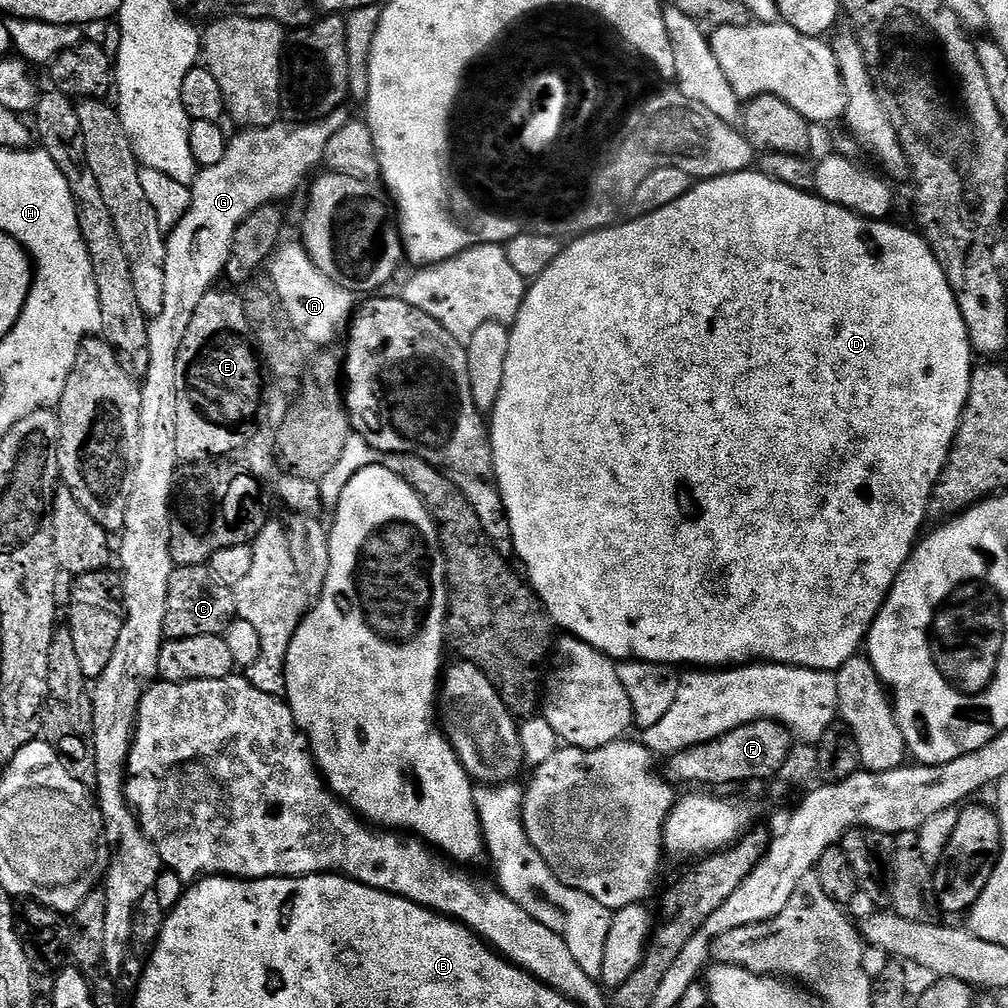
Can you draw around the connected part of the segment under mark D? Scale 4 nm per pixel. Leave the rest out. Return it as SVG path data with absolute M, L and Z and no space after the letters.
M732 170L726 176L701 179L689 192L682 194L678 202L670 202L670 206L662 206L662 210L646 212L632 219L636 220L617 223L599 232L583 233L569 243L572 244L569 248L568 245L561 247L558 258L554 258L554 262L546 266L541 276L535 277L527 285L522 310L515 324L511 325L510 354L506 354L502 394L498 394L498 402L490 413L490 439L496 481L510 518L515 559L524 563L526 579L544 603L553 625L557 629L564 628L560 630L567 635L577 636L614 661L641 660L673 666L688 664L684 666L696 670L719 670L749 662L767 662L836 673L850 657L861 651L874 618L888 597L888 591L892 589L908 555L918 543L924 515L927 517L930 512L932 487L940 481L941 474L948 466L948 455L952 453L952 443L960 425L962 410L968 401L974 371L974 346L968 340L966 322L962 322L962 314L946 282L946 274L942 274L938 258L934 258L930 246L919 231L911 227L899 228L888 220L867 220L865 216L826 202L811 192L799 192L790 186L782 186L782 182L766 178L759 170Z

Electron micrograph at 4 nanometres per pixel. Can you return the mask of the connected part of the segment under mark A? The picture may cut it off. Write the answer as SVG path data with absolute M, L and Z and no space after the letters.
M284 242L279 245L278 251L270 261L270 275L278 291L282 296L282 302L294 328L299 332L305 343L316 346L328 346L338 328L347 325L351 321L357 307L357 293L338 286L310 258L310 254L304 249L303 243L288 244Z

